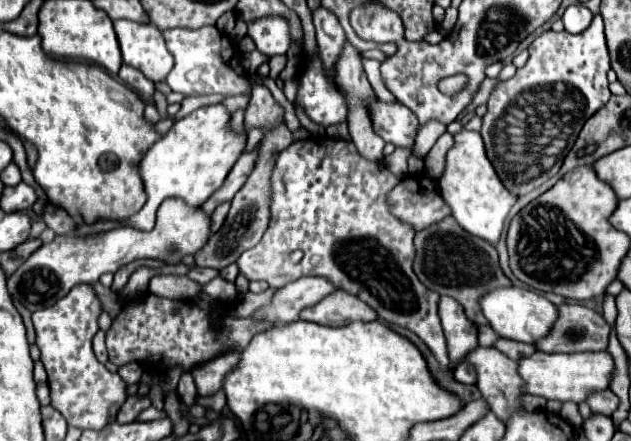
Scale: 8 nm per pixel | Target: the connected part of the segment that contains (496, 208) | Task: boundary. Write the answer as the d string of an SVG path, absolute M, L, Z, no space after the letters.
M461 131L455 135L455 145L447 153L447 163L439 179L439 187L459 227L469 231L471 235L485 239L491 245L499 243L505 219L517 197L503 187L499 175L495 173L491 161L485 155L483 139L477 131Z

